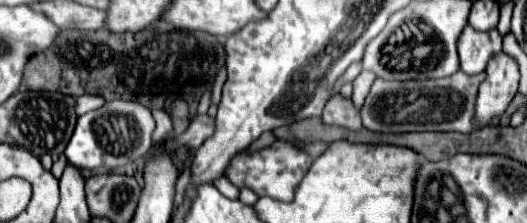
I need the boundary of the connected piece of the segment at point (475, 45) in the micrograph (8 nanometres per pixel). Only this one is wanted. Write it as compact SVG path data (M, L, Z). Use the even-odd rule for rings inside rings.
M467 24L457 40L457 50L461 58L461 70L465 74L481 74L489 58L501 50L501 34L497 28L489 32L477 32Z

